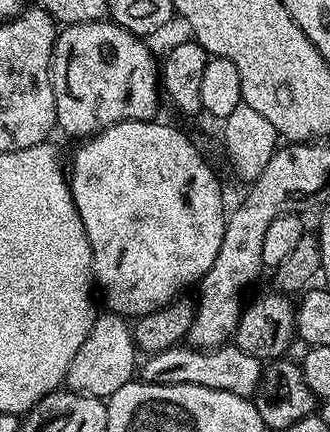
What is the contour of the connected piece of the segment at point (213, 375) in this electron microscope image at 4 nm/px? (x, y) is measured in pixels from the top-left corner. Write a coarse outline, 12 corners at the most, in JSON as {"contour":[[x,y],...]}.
{"contour":[[175,345],[140,363],[143,383],[250,397],[260,360],[233,345]]}

